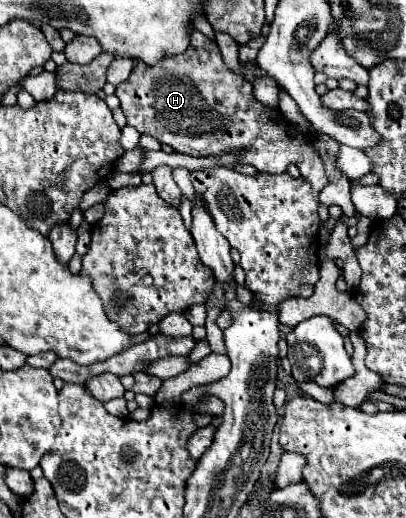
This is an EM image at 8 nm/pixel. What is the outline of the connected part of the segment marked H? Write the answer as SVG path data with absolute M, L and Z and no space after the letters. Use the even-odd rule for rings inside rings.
M190 27L190 45L184 53L160 59L154 67L144 61L136 61L132 75L116 87L116 97L120 99L128 125L140 133L152 135L162 145L170 145L178 153L194 157L238 153L240 165L254 165L262 173L284 173L288 165L296 165L302 179L312 185L314 195L318 195L328 183L324 161L314 147L314 139L290 123L276 107L260 103L252 93L252 83L226 67L216 41L208 39L194 27Z

